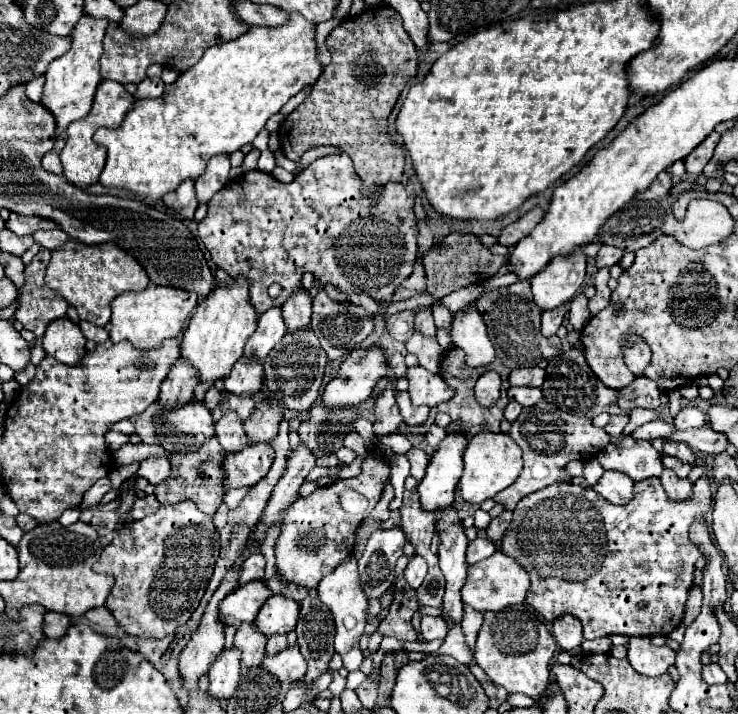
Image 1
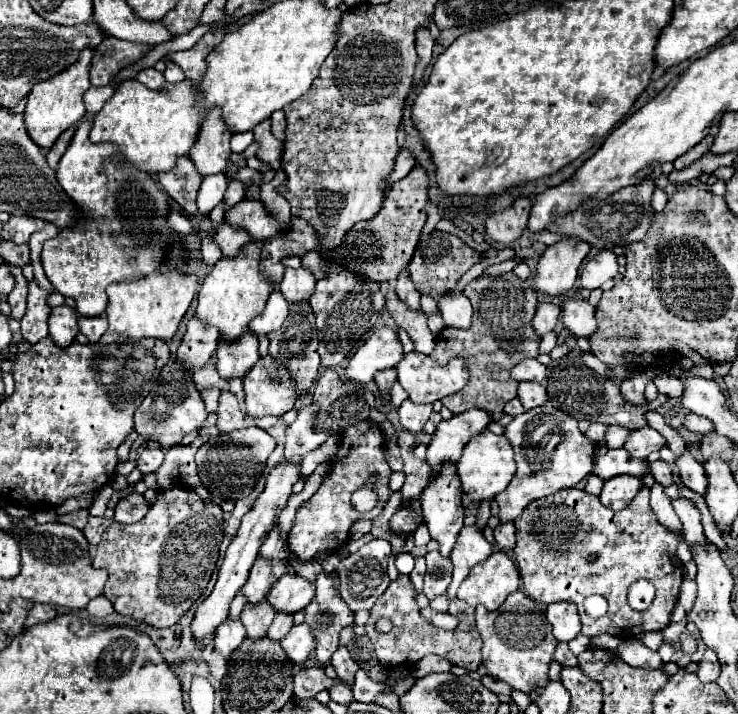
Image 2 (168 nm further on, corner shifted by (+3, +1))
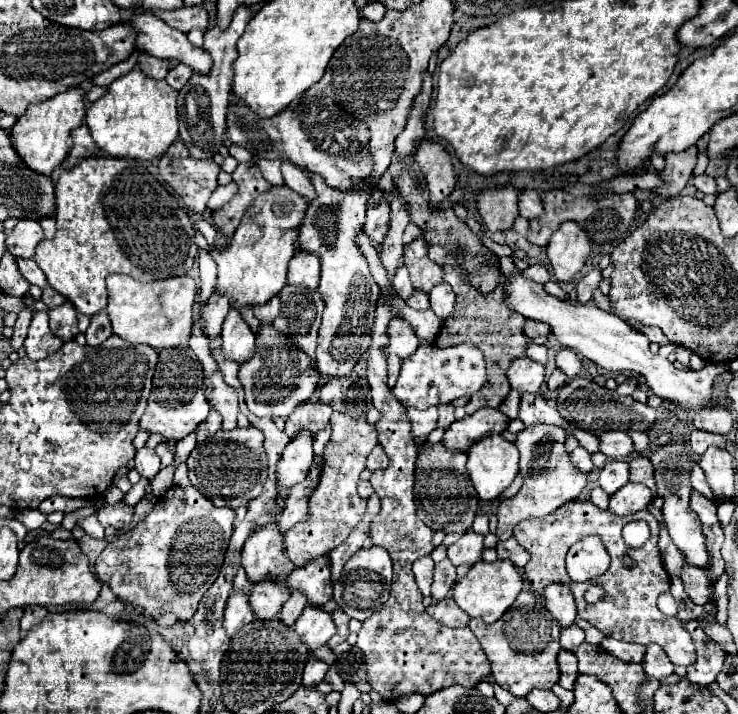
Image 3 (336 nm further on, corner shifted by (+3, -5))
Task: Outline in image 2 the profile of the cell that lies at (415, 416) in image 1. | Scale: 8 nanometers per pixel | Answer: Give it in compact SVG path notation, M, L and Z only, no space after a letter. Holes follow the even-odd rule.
M404 400L402 406L398 408L398 418L400 418L400 424L410 430L410 432L420 432L424 428L424 424L428 422L432 414L432 404L414 404L410 400Z

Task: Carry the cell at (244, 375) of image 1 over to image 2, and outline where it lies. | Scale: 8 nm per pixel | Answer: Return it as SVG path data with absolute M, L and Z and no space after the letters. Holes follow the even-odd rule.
M246 328L234 340L220 336L216 358L218 358L216 368L224 378L230 378L230 376L242 378L246 374L246 370L250 370L260 360L256 334L250 328Z

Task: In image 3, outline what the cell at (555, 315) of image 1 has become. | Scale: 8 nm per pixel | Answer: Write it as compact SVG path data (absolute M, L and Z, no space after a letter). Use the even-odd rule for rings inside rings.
M526 320L526 324L524 324L524 332L526 332L526 336L530 336L532 340L538 338L538 336L548 336L550 330L552 330L552 328L550 328L548 324L538 322L538 320Z

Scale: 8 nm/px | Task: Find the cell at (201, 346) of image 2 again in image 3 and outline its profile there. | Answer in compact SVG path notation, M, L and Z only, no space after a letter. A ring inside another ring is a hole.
M210 296L208 302L202 308L202 334L206 338L218 338L220 330L222 330L222 322L228 314L230 306L226 304L226 300L222 300L222 296Z

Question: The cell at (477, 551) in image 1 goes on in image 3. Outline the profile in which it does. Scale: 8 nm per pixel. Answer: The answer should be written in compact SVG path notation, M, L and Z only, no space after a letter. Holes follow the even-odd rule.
M468 530L466 534L460 536L458 542L454 542L448 548L448 560L454 566L472 566L482 560L484 552L484 536Z

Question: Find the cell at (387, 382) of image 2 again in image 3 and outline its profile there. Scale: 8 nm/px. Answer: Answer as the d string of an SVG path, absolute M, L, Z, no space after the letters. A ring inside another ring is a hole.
M398 356L388 358L388 388L394 388L394 384L396 384L396 378L400 372L400 362L402 360L398 360Z

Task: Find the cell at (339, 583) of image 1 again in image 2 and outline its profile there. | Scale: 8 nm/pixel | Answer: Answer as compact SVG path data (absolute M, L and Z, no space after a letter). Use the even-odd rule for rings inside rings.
M344 646L334 652L334 656L332 656L332 666L334 666L336 672L338 672L338 680L340 680L342 684L346 684L346 686L352 688L352 684L354 684L354 680L356 680L356 672L358 672L360 666L350 658L350 652L348 652Z

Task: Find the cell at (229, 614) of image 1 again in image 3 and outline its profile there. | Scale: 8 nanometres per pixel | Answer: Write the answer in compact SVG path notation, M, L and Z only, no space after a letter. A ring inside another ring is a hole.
M276 524L260 526L242 548L242 566L252 584L264 580L284 580L296 566L286 556L282 534Z

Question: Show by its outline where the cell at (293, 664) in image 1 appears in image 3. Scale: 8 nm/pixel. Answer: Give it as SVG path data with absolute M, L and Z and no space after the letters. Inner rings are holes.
M306 606L302 616L296 620L294 630L308 646L308 650L324 646L336 634L336 626L330 620L330 614L320 610L318 606Z

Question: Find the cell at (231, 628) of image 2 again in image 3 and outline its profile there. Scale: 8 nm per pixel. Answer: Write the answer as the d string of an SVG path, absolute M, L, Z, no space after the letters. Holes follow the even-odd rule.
M232 592L232 596L228 598L228 604L226 604L226 610L224 610L224 630L226 630L226 636L234 636L244 624L250 624L254 620L254 614L250 612L250 606L248 606L248 596L246 594L240 594L240 592Z

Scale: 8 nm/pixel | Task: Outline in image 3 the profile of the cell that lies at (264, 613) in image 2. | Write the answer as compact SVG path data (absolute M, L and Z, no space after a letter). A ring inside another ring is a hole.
M266 580L266 584L254 586L250 594L250 608L258 620L272 620L280 612L288 596L290 594L286 592L286 588L282 588L282 582L270 584L270 580Z

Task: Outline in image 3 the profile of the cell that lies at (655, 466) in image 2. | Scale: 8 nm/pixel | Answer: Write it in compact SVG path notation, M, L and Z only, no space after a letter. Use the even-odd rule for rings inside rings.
M634 458L634 460L630 460L630 468L632 468L630 480L646 484L656 494L656 478L654 478L652 462L648 458Z

